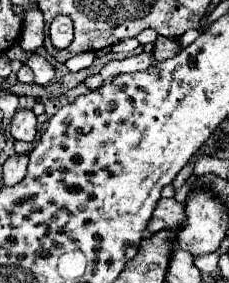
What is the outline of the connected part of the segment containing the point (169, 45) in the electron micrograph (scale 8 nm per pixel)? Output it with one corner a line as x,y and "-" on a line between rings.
157,36
155,40
155,48
153,48
153,66
157,66
161,60
173,58
175,54
181,52
181,44
175,38
165,38
165,36

